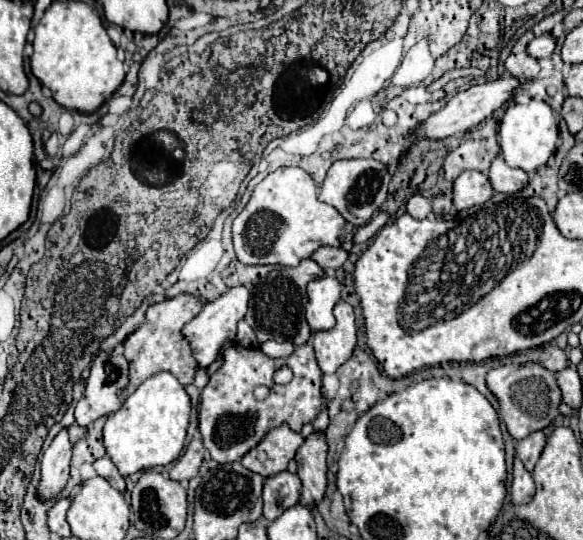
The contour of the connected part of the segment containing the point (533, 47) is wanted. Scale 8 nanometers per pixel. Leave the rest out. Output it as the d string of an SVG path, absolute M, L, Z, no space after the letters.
M543 34L543 36L537 36L535 40L531 40L527 44L527 54L533 56L533 58L549 58L551 52L555 48L555 38L551 38L549 34Z

